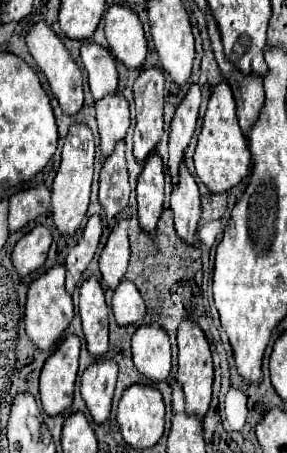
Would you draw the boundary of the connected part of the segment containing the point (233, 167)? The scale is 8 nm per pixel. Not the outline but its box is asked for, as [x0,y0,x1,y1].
[193,81,251,193]

